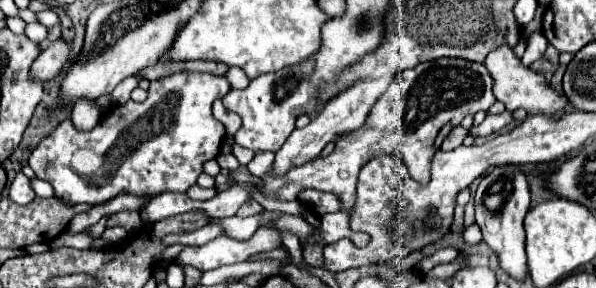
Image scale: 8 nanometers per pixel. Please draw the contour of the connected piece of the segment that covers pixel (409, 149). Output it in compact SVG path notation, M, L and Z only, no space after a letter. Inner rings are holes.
M442 57L436 61L420 63L408 71L400 73L400 79L388 87L388 91L374 103L364 127L340 137L336 149L326 157L316 157L300 167L294 167L282 179L270 177L270 167L274 163L272 151L260 151L248 163L248 171L264 181L262 195L276 201L294 201L296 195L308 187L330 191L340 197L344 209L350 209L356 201L356 181L360 167L378 155L400 155L418 183L428 183L428 167L432 155L440 149L442 141L450 135L454 127L460 125L464 115L474 115L476 111L488 111L496 103L492 95L492 77L484 63L472 63L466 59Z

